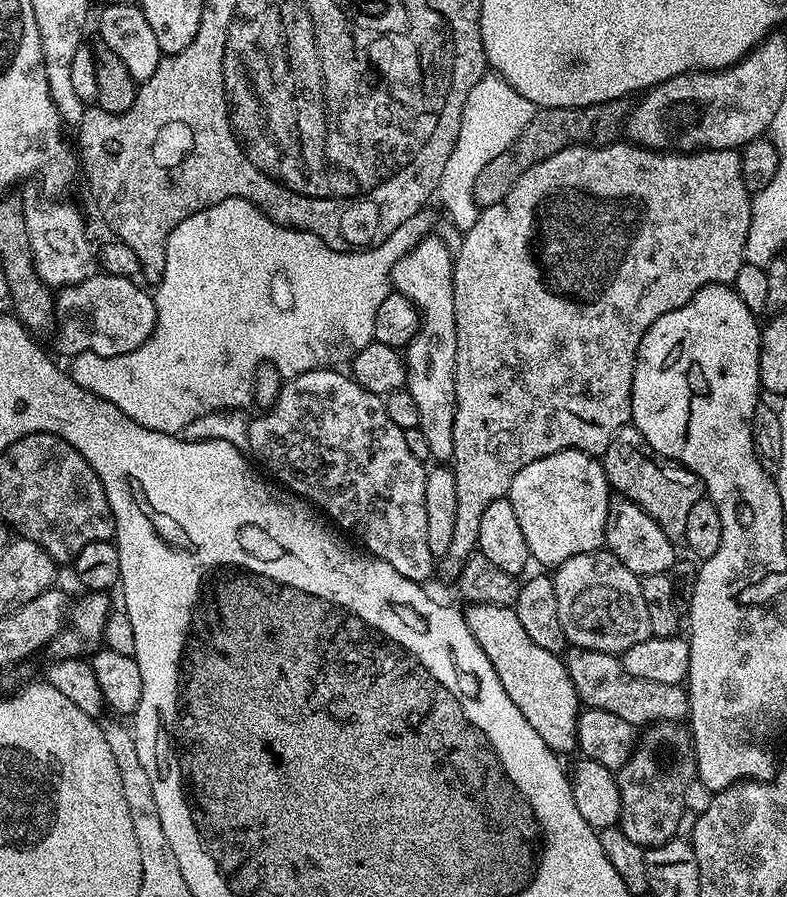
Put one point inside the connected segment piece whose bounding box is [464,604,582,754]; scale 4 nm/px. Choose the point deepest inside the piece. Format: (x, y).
(538, 682)

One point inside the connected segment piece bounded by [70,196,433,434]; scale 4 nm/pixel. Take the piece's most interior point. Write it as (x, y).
(237, 289)

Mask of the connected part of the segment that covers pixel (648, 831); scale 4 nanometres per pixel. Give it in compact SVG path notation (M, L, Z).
M674 720L649 723L637 739L632 757L618 769L618 779L622 798L618 826L622 834L646 850L673 839L686 809L684 795L696 780L696 751L692 745L691 731Z

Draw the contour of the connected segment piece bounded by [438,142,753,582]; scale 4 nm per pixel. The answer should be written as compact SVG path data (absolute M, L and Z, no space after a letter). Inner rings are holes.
M613 142L599 146L575 144L569 148L558 150L558 154L550 154L550 158L530 166L530 170L526 170L526 174L522 174L512 183L510 194L506 194L506 198L502 202L494 202L494 206L481 211L478 222L474 222L474 226L470 226L470 230L463 233L461 240L464 241L461 242L460 249L455 249L452 262L452 281L454 282L454 318L456 319L458 350L456 351L456 369L454 370L454 394L456 395L454 450L452 451L450 464L454 474L454 486L458 493L458 507L456 507L454 517L454 538L450 542L450 550L446 550L446 554L439 557L438 560L438 576L441 576L444 580L459 581L462 566L466 566L468 559L477 551L478 525L482 522L482 514L486 511L486 506L490 506L490 502L498 502L507 497L510 486L514 482L518 470L522 470L522 466L530 466L530 462L538 462L538 458L546 458L550 454L561 452L567 448L577 448L579 452L589 454L603 454L607 450L616 431L629 423L632 414L632 379L634 378L634 366L636 365L636 352L640 348L646 330L650 330L650 326L654 326L654 322L658 318L662 318L662 314L666 314L678 306L686 306L686 302L690 302L690 298L694 298L694 294L698 294L698 290L702 290L707 284L731 285L736 279L738 270L742 270L742 266L746 262L744 251L746 250L746 234L750 234L753 193L749 192L746 183L743 181L741 153L737 149L705 148L698 152L670 152L667 150L656 152L653 148L643 148L641 144L620 143Z

